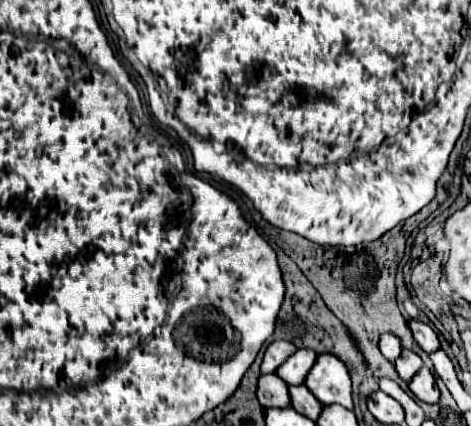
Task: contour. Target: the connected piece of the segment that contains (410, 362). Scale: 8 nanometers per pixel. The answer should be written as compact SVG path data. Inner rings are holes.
M405 348L401 352L401 358L395 360L395 368L405 382L409 382L421 370L421 366L423 366L423 360L413 350L405 350Z

